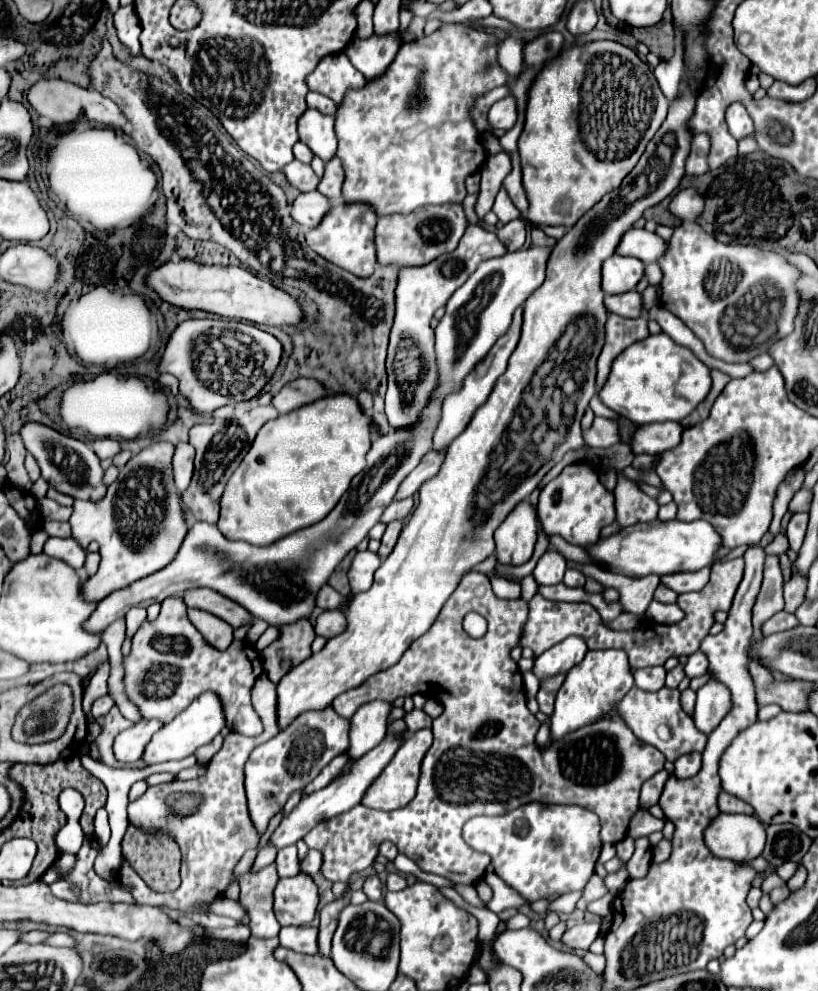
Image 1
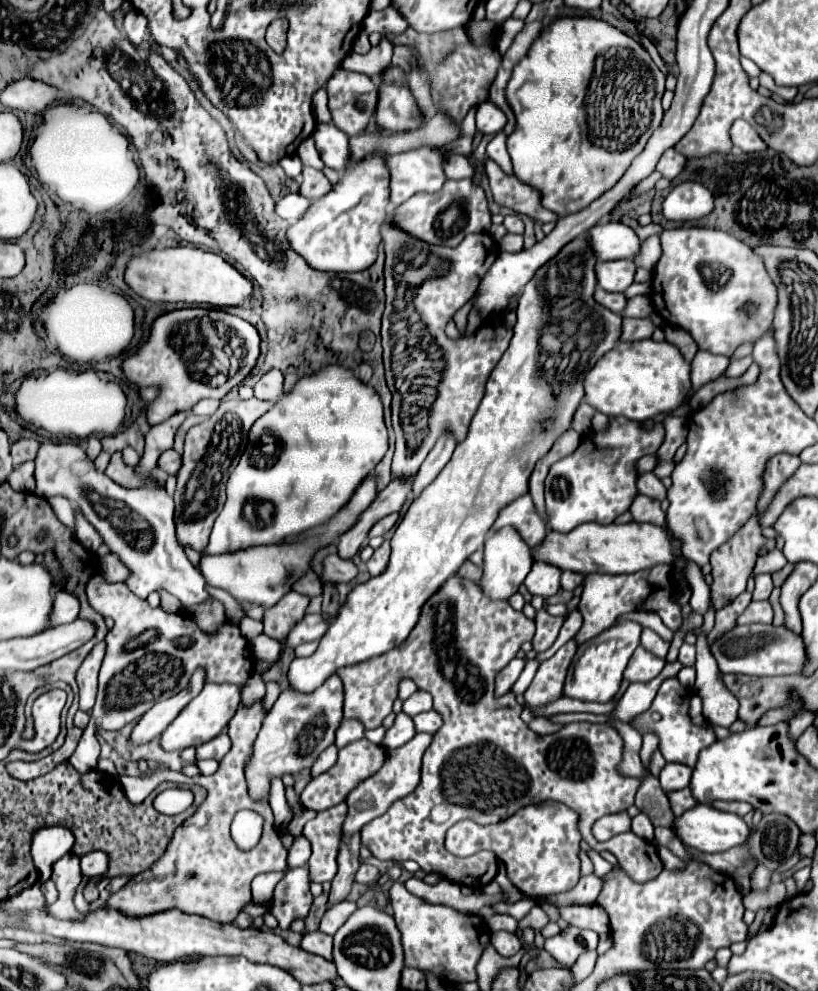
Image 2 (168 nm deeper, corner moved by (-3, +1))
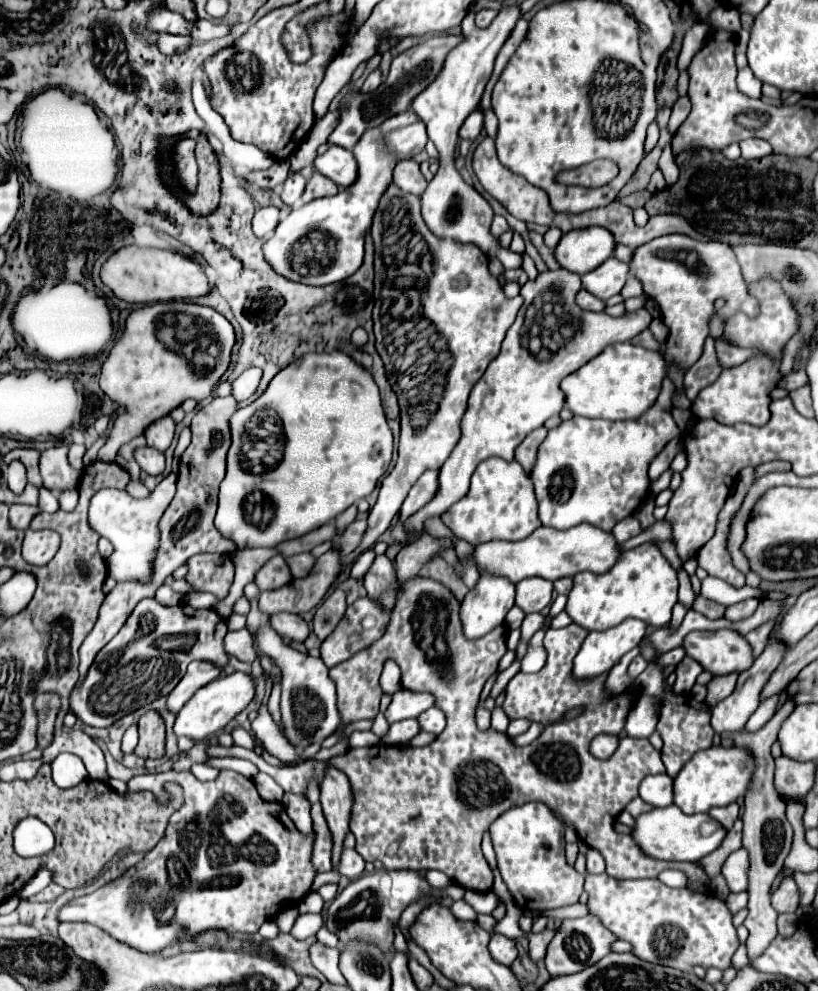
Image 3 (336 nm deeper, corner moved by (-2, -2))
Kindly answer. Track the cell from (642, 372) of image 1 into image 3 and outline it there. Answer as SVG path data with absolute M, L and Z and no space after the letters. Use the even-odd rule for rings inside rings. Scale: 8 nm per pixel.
M618 343L606 347L598 357L590 359L590 363L568 375L560 385L566 393L566 407L574 415L610 421L636 419L658 399L666 369L668 365L662 353L648 351L632 343Z

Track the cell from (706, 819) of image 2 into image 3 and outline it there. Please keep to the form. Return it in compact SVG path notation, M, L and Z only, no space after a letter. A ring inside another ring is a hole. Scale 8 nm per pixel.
M676 805L670 807L662 807L662 809L654 809L650 813L644 813L640 817L636 817L634 823L634 841L638 843L638 847L656 859L666 859L666 861L700 861L702 857L706 857L708 853L712 853L714 849L720 847L720 843L726 837L726 829L722 829L722 825L718 825L718 821L714 821L708 813L698 813L698 815L686 815L682 813Z

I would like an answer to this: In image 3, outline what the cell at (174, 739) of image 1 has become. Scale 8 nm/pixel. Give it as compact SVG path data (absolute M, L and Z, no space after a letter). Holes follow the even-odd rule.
M230 673L214 679L212 683L204 685L194 693L194 697L182 707L182 711L176 715L174 733L178 737L190 737L194 741L204 741L216 731L222 731L254 697L254 681L246 673Z

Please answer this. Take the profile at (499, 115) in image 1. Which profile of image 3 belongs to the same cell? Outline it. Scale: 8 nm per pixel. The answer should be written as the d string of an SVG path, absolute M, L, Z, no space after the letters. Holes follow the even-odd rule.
M474 111L464 121L464 125L460 129L460 139L472 139L474 141L480 135L482 129L484 129L484 113L482 111Z

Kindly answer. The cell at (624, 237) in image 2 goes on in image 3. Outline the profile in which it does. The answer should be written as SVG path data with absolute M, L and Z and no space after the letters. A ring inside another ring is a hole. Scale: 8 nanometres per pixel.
M586 227L562 235L554 249L560 267L584 275L614 255L616 241L608 229Z

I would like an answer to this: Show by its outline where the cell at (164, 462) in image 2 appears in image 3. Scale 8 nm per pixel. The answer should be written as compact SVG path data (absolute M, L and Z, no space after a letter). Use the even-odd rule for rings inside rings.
M142 447L142 449L136 449L134 453L138 465L150 473L150 475L162 475L164 473L164 455L152 447Z

